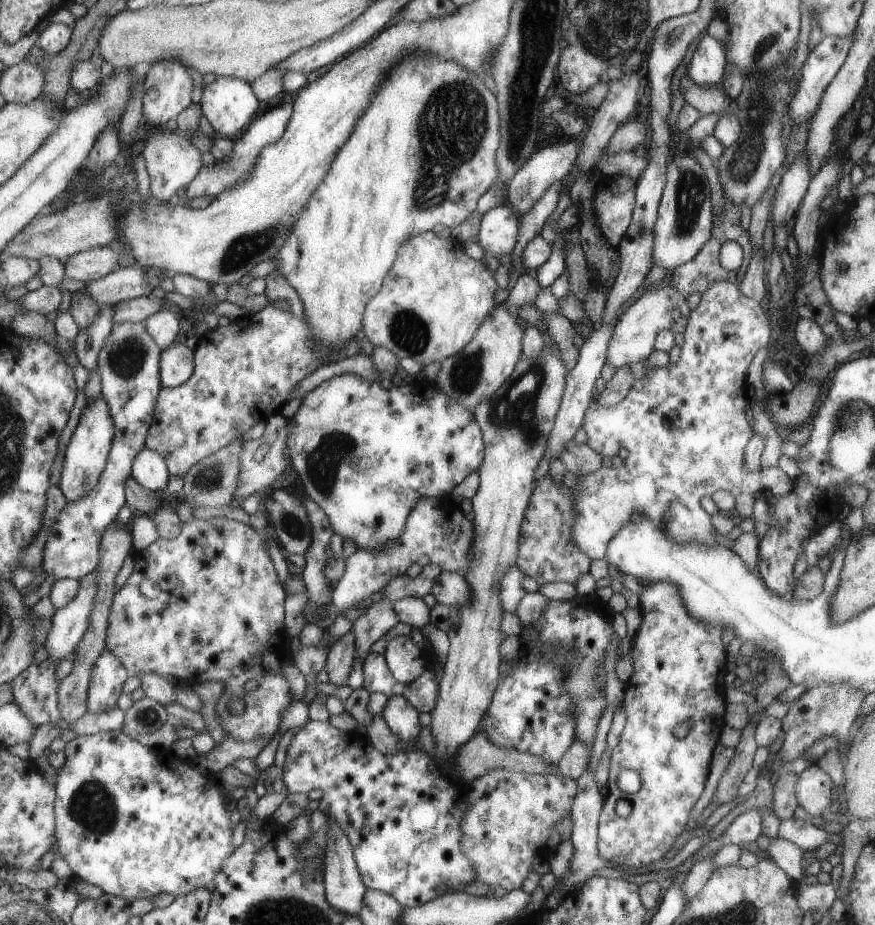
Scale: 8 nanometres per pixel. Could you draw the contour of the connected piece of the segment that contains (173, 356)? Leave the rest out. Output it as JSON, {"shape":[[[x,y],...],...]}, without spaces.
{"shape":[[[173,344],[162,352],[160,376],[162,388],[179,387],[191,379],[196,368],[195,349]]]}

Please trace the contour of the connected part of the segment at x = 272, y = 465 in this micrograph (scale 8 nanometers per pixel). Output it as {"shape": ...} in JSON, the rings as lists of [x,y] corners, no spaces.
{"shape":[[[281,412],[273,414],[267,421],[266,431],[257,440],[244,443],[241,453],[241,476],[239,488],[235,499],[246,499],[255,492],[272,490],[277,485],[277,480],[283,474],[285,465],[289,462],[289,418]]]}

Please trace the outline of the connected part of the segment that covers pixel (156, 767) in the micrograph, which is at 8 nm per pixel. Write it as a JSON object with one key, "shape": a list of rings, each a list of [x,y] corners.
{"shape":[[[102,731],[93,735],[78,735],[77,738],[68,742],[66,747],[67,761],[65,767],[58,772],[56,783],[57,799],[55,800],[56,820],[56,848],[57,855],[65,858],[74,875],[89,884],[100,887],[104,893],[113,894],[126,900],[152,899],[157,894],[171,894],[174,899],[185,894],[191,894],[193,890],[205,888],[209,882],[214,882],[223,868],[223,862],[235,852],[233,846],[233,822],[225,806],[225,797],[221,786],[217,782],[217,773],[211,770],[201,770],[198,759],[189,760],[181,758],[172,749],[157,746],[150,748],[140,744],[131,736],[122,731]]]}

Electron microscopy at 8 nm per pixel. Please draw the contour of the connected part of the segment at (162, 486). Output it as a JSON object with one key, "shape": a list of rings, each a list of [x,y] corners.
{"shape":[[[145,448],[135,460],[132,476],[143,488],[151,492],[160,492],[167,490],[172,475],[165,458],[159,452]]]}

